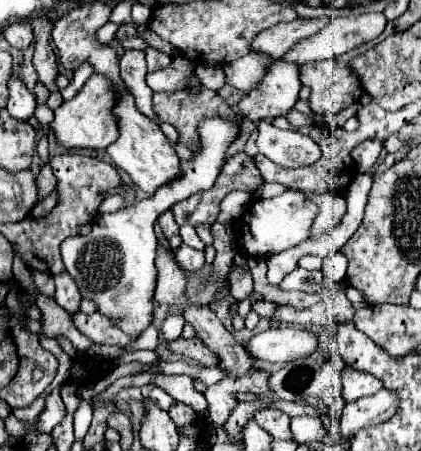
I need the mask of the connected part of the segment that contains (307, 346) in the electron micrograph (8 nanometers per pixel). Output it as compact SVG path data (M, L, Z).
M270 328L266 332L258 332L244 344L244 350L252 358L270 364L292 362L294 358L312 354L316 348L318 338L302 328Z

